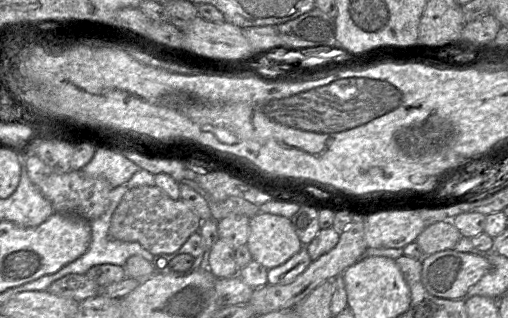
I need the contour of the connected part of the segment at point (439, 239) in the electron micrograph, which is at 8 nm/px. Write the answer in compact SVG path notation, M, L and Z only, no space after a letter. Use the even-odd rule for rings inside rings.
M436 222L427 225L416 241L425 255L454 249L461 238L461 233L453 223Z

